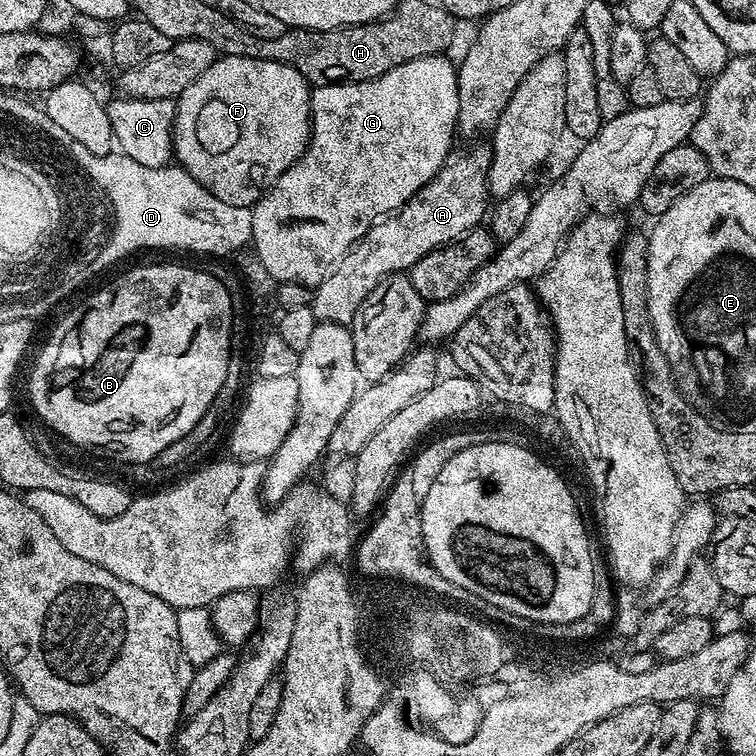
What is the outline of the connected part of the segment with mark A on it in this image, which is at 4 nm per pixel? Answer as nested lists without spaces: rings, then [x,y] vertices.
[[[484,143],[476,149],[464,148],[458,152],[445,160],[438,174],[434,174],[422,190],[415,192],[401,208],[376,221],[369,232],[348,249],[315,289],[310,307],[317,321],[351,325],[357,306],[383,276],[407,273],[414,262],[430,250],[442,248],[481,227],[480,219],[483,216],[485,219],[490,208],[488,172],[492,168],[492,149]]]

